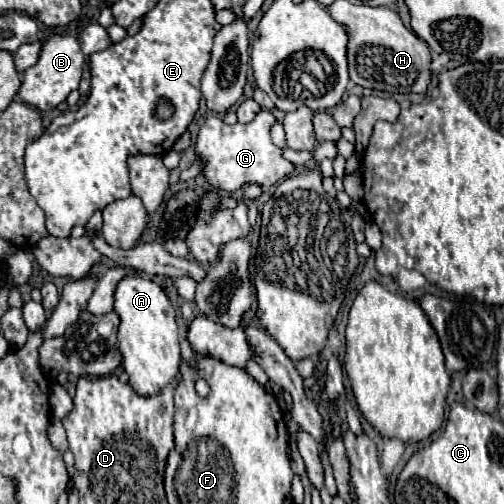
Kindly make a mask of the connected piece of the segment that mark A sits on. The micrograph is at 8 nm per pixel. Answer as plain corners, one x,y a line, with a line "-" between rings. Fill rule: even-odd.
139,272
127,274
115,288
113,310
119,314
119,350
123,354
123,368
127,368
129,384
135,392
151,396
165,388
177,374
181,362
179,334
175,322
175,308
163,288

